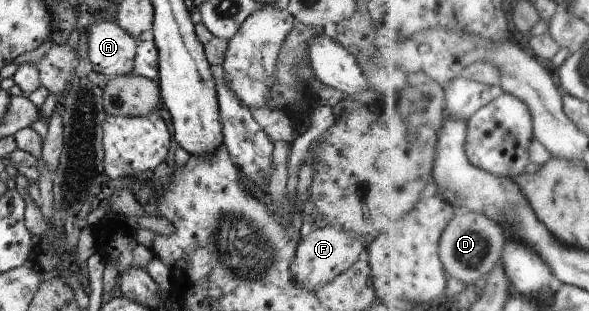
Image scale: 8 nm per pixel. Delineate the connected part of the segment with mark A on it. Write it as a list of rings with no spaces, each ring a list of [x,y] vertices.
[[[115,21],[93,24],[87,31],[87,57],[92,69],[108,78],[130,74],[137,40]]]

